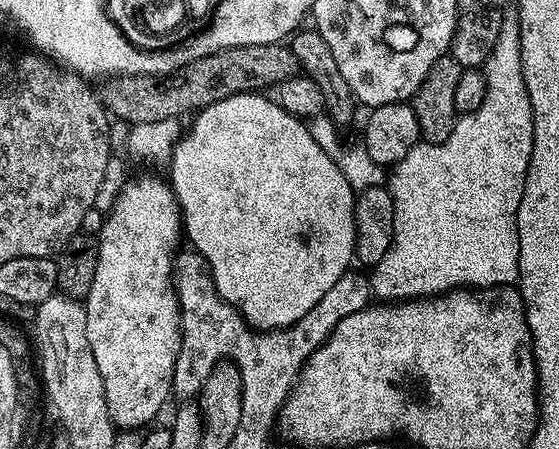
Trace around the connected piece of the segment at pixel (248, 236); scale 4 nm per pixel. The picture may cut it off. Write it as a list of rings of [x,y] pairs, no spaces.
[[[244,92],[202,108],[192,117],[193,125],[172,145],[173,157],[169,160],[169,176],[167,175],[167,183],[181,209],[184,235],[208,264],[215,290],[241,313],[250,328],[262,332],[272,332],[275,328],[286,328],[299,322],[299,318],[303,318],[303,314],[307,314],[307,310],[311,310],[311,306],[315,306],[315,302],[319,302],[319,298],[323,298],[323,294],[327,294],[327,290],[331,290],[331,286],[339,282],[343,273],[350,271],[352,264],[349,263],[354,263],[357,251],[355,218],[351,215],[351,189],[347,178],[318,149],[315,138],[309,136],[308,123],[280,108],[276,99],[269,97],[268,100],[267,97],[265,94]]]

